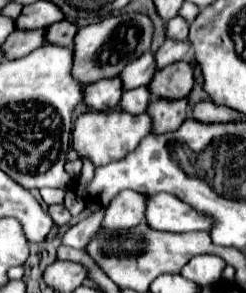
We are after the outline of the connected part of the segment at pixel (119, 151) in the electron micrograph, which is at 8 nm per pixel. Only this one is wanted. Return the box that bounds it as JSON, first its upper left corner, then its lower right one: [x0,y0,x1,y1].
[72,111,150,167]

